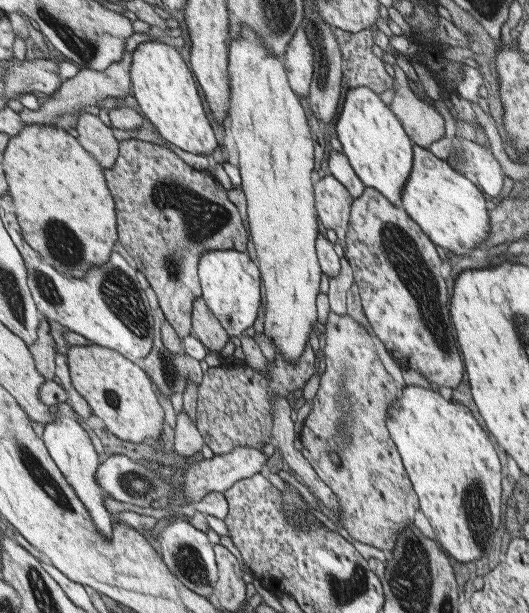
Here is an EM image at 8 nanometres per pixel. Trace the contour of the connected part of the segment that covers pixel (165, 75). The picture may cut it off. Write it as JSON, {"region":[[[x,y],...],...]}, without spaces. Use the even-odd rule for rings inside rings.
{"region":[[[148,40],[139,44],[133,53],[134,98],[160,136],[188,153],[206,156],[215,152],[219,144],[199,96],[198,80],[179,50],[163,42]]]}

